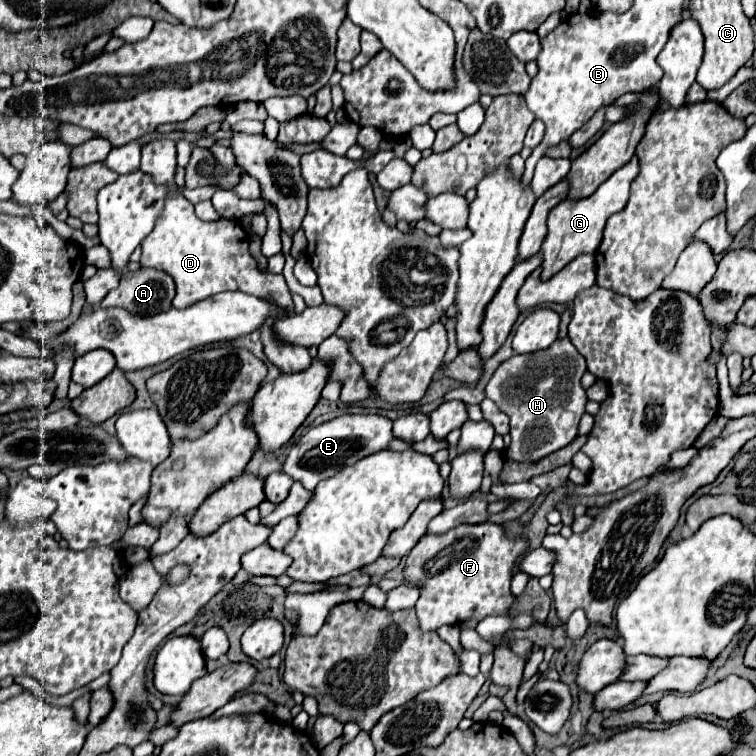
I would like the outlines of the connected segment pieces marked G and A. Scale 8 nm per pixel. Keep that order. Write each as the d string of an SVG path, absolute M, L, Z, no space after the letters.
M634 156L628 164L624 164L620 170L616 170L592 196L580 198L578 202L564 200L548 214L548 234L542 242L540 254L542 254L542 274L540 280L548 280L556 272L560 272L566 264L570 264L580 254L594 254L602 240L602 230L614 212L620 212L630 196L630 182L638 174L638 158Z
M140 268L136 272L124 272L120 278L118 288L106 294L106 298L100 302L102 308L124 308L136 316L152 316L168 310L172 306L174 298L174 280L162 270L156 268Z

